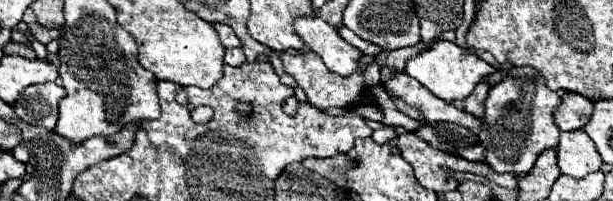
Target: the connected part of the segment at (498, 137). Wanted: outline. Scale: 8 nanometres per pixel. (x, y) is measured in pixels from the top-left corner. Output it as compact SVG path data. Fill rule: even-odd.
M530 66L508 70L504 80L490 88L484 104L486 114L478 140L486 146L486 162L494 172L528 174L542 150L558 146L560 130L554 124L554 108L560 104L560 96L544 84L538 70Z

